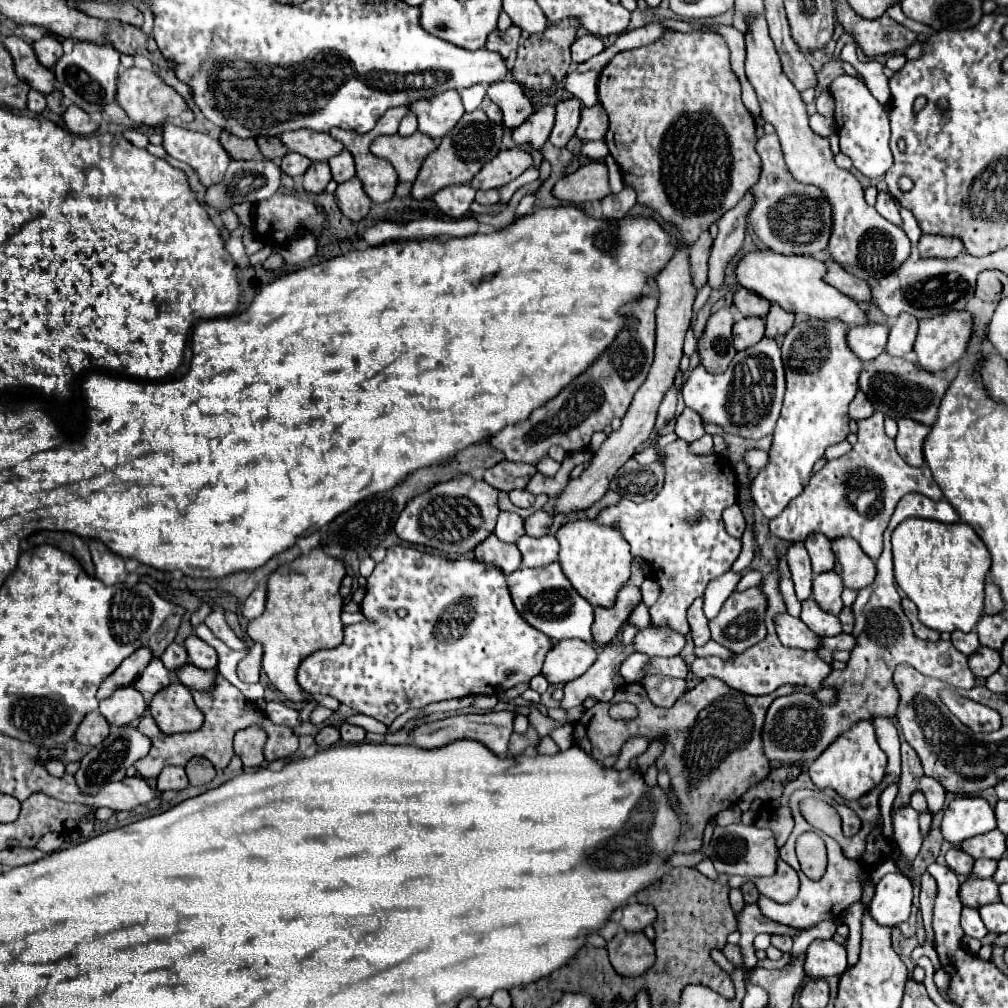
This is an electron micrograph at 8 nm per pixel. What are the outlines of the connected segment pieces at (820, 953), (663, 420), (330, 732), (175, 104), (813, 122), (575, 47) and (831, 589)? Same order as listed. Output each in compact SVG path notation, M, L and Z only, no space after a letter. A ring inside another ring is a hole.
M815 939L807 949L805 973L809 977L831 977L841 975L847 969L845 947L833 939Z
M671 385L657 411L657 429L663 429L675 417L675 405L677 405L677 389L675 385Z
M323 727L319 733L317 733L317 737L315 737L315 743L319 745L319 747L323 747L323 749L327 749L327 747L333 747L333 745L337 745L339 743L339 731L337 731L337 727Z
M137 67L123 69L117 79L117 97L115 99L117 99L119 107L129 115L129 119L135 121L137 125L155 127L155 125L165 123L167 119L177 119L177 117L183 123L193 121L193 113L187 107L187 103L183 101L183 97L173 87L165 85L153 71L145 71L145 69L137 69Z
M815 113L815 115L809 117L809 125L811 125L811 129L813 129L817 135L821 135L821 137L833 135L833 123L827 121L827 119L823 119L823 115L819 115L819 113Z
M581 35L573 41L571 45L571 57L573 57L573 63L583 63L595 55L599 55L601 51L605 49L603 41L599 37L593 37L593 35Z
M827 571L821 575L815 575L813 579L813 599L819 603L819 607L831 615L839 615L843 609L841 601L843 581L835 571Z

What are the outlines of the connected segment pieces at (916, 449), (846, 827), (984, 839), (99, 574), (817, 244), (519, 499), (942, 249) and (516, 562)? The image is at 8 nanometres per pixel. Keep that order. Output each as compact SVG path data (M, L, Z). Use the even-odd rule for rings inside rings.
M897 419L899 433L895 437L897 443L897 453L907 465L919 467L923 465L923 441L929 435L931 427L917 423L913 419Z
M841 803L839 813L841 813L841 819L843 819L843 833L845 835L855 835L859 831L859 817L855 815L855 811Z
M999 829L975 835L961 843L961 851L969 853L973 859L1001 859L1005 853L1005 835Z
M87 541L87 543L91 549L93 563L95 563L95 577L103 585L123 583L127 577L125 561L117 555L109 555L109 551L105 551L105 547L101 547L101 543L93 543L93 541Z
M763 135L755 145L761 161L763 171L761 179L755 187L751 187L753 207L747 217L747 223L753 227L755 235L765 243L765 247L781 253L781 255L813 255L827 247L831 237L831 205L815 185L805 185L793 179L789 173L783 151L779 145L777 135Z
M515 489L515 491L511 491L511 493L509 493L509 499L511 499L511 503L513 503L515 507L523 507L523 509L527 509L527 507L531 507L531 505L535 503L535 495L531 495L531 493L525 491L525 489Z
M923 235L919 239L921 257L957 257L963 251L963 241L957 237L943 235Z
M495 535L485 539L485 543L477 545L473 553L475 553L475 561L493 565L493 567L501 569L505 575L509 575L521 567L521 553L517 551L517 547L501 543L499 539L495 539Z

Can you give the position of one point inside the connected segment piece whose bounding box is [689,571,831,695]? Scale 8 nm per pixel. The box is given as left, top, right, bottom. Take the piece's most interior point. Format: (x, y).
(759, 670)

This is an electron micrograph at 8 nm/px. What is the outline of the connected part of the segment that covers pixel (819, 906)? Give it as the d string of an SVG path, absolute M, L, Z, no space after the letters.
M817 831L817 835L825 841L827 845L827 855L829 855L829 863L827 863L827 871L825 875L819 879L819 881L813 881L809 877L803 875L803 871L799 869L797 875L801 879L801 889L797 893L797 897L789 903L773 903L769 897L765 895L759 895L757 899L757 905L761 909L761 913L775 921L775 923L781 923L781 925L787 925L787 927L797 927L797 929L805 929L805 927L813 927L825 919L839 919L841 913L857 903L861 899L861 893L863 893L863 887L861 887L861 881L859 881L859 871L861 871L861 865L853 859L845 859L843 853L841 853L841 847L839 843L833 839L833 837L827 837L825 833Z

